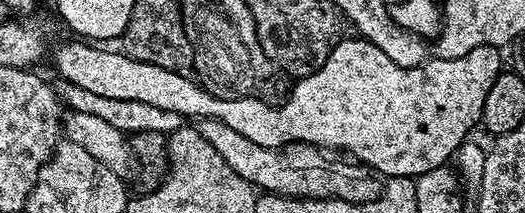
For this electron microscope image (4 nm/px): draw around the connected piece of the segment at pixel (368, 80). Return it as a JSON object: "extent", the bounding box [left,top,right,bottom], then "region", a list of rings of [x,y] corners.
{"extent":[50,35,502,179],"region":[[[352,35],[349,41],[337,40],[323,69],[316,69],[307,77],[299,78],[292,89],[292,97],[286,98],[277,109],[271,109],[266,102],[259,101],[259,96],[216,97],[199,80],[191,81],[184,73],[166,71],[166,67],[158,67],[154,63],[142,63],[123,51],[111,53],[108,50],[111,48],[97,47],[84,39],[71,40],[62,42],[57,49],[55,46],[51,50],[50,61],[52,57],[60,72],[59,80],[74,83],[82,87],[82,91],[106,95],[106,99],[134,99],[138,103],[150,103],[150,107],[174,111],[181,119],[196,117],[221,121],[226,123],[226,127],[234,127],[238,135],[246,135],[246,139],[262,147],[278,149],[294,141],[307,141],[310,145],[347,151],[357,158],[366,159],[368,168],[375,169],[377,174],[388,179],[415,179],[426,171],[445,168],[449,164],[448,160],[459,151],[460,144],[467,139],[468,132],[475,125],[481,124],[480,116],[482,107],[486,107],[486,95],[502,71],[501,50],[494,45],[474,47],[474,51],[466,51],[466,55],[458,59],[428,59],[418,67],[403,69],[386,56],[386,51],[378,51],[375,43],[359,35]]]}

